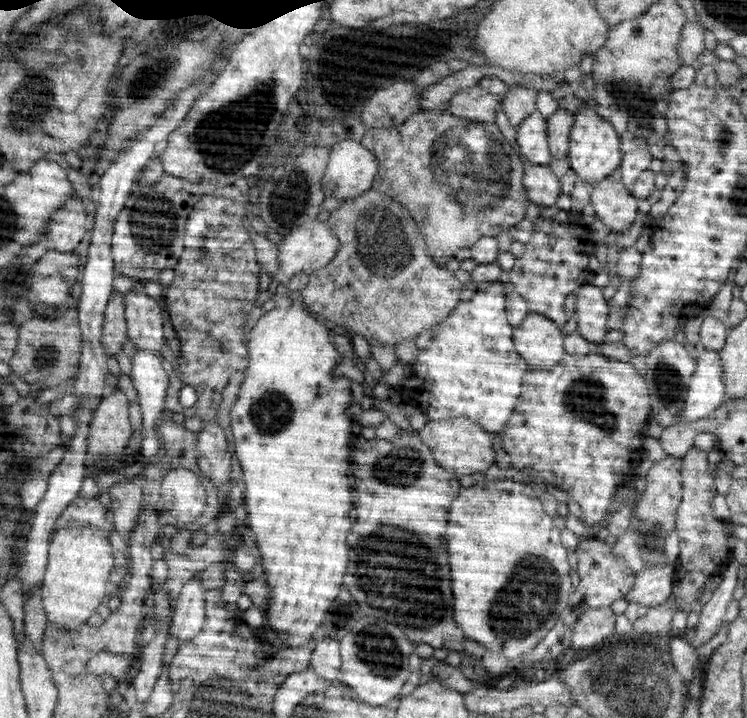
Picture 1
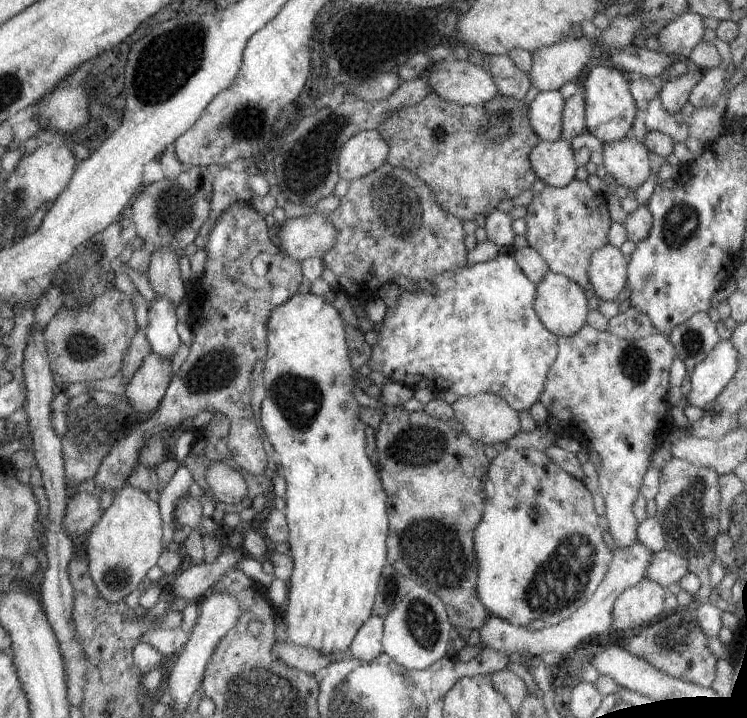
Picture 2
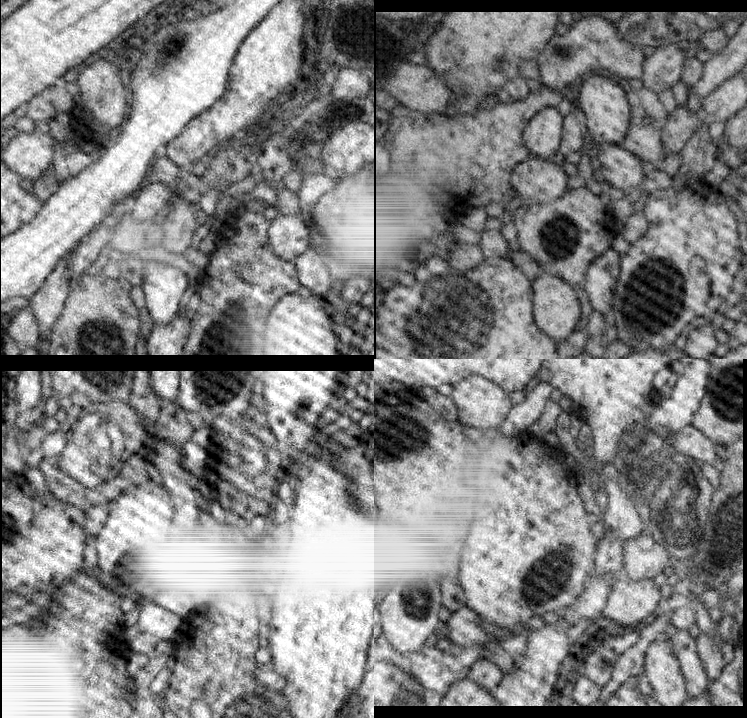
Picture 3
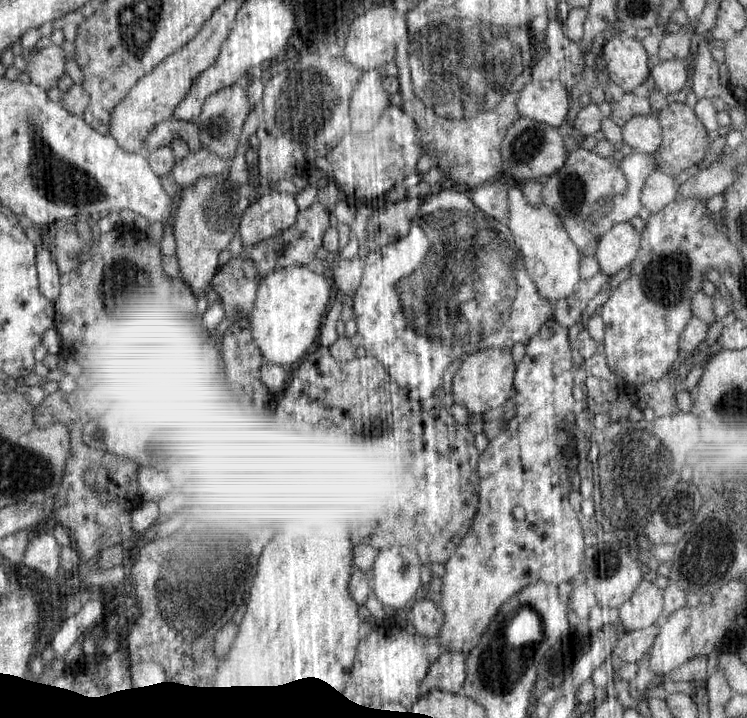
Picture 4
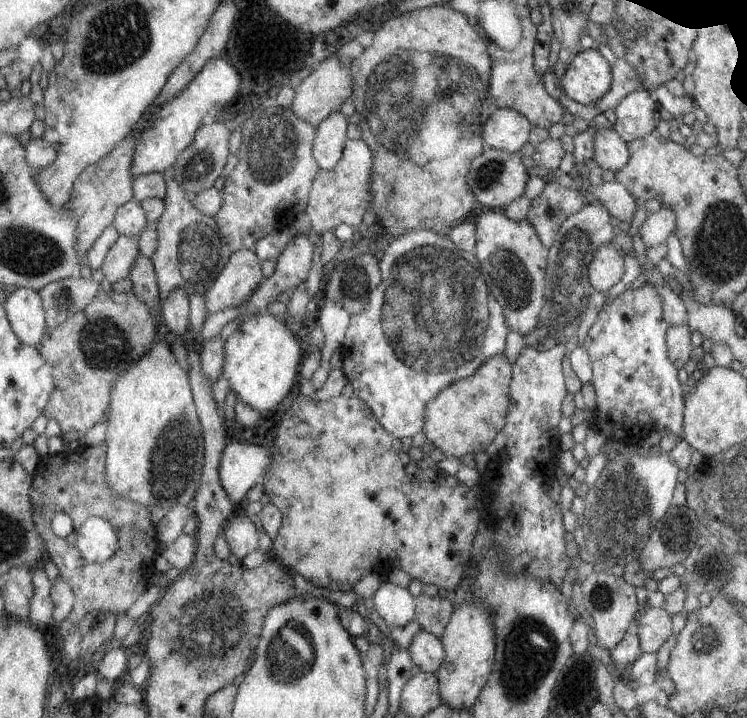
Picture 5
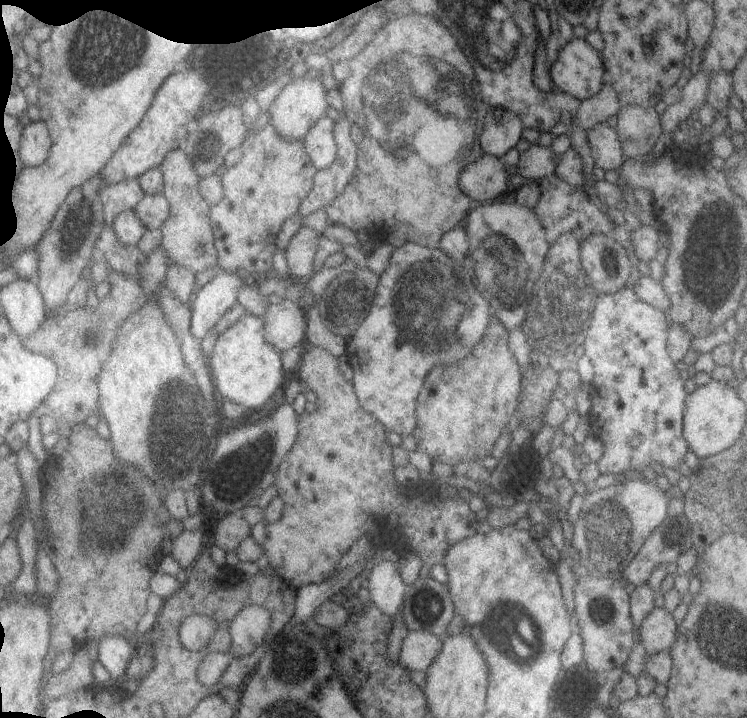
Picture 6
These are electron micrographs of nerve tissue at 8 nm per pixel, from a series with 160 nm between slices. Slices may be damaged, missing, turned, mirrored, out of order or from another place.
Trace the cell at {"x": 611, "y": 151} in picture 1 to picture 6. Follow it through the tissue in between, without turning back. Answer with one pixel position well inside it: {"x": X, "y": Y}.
{"x": 576, "y": 70}

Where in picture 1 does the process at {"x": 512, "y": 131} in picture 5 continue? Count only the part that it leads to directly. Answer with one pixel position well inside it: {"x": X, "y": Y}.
{"x": 533, "y": 134}

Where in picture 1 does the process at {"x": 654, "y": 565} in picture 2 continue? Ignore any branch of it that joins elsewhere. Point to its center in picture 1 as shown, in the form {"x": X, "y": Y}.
{"x": 653, "y": 586}

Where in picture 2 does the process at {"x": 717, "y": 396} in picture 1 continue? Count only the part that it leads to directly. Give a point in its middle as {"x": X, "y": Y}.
{"x": 714, "y": 373}

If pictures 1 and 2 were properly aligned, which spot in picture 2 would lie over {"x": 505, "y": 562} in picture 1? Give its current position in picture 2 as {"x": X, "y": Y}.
{"x": 543, "y": 533}

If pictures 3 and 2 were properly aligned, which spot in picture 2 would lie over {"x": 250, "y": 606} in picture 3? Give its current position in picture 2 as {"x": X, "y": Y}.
{"x": 248, "y": 595}

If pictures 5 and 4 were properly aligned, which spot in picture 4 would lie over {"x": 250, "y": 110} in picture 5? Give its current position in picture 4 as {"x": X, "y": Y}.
{"x": 282, "y": 63}

